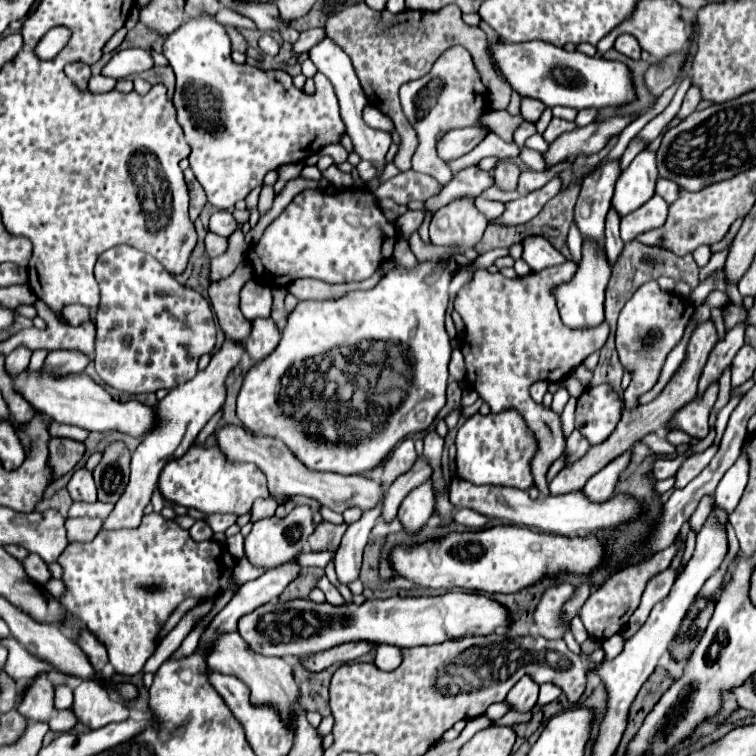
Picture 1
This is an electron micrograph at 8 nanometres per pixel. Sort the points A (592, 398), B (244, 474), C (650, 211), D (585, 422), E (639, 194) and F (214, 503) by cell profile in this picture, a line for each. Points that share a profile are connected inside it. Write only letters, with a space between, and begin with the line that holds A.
A D
B F
C
E

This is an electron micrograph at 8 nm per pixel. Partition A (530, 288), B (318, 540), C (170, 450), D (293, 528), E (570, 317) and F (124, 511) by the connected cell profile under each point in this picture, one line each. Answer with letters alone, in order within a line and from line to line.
A
B
C F
D
E

